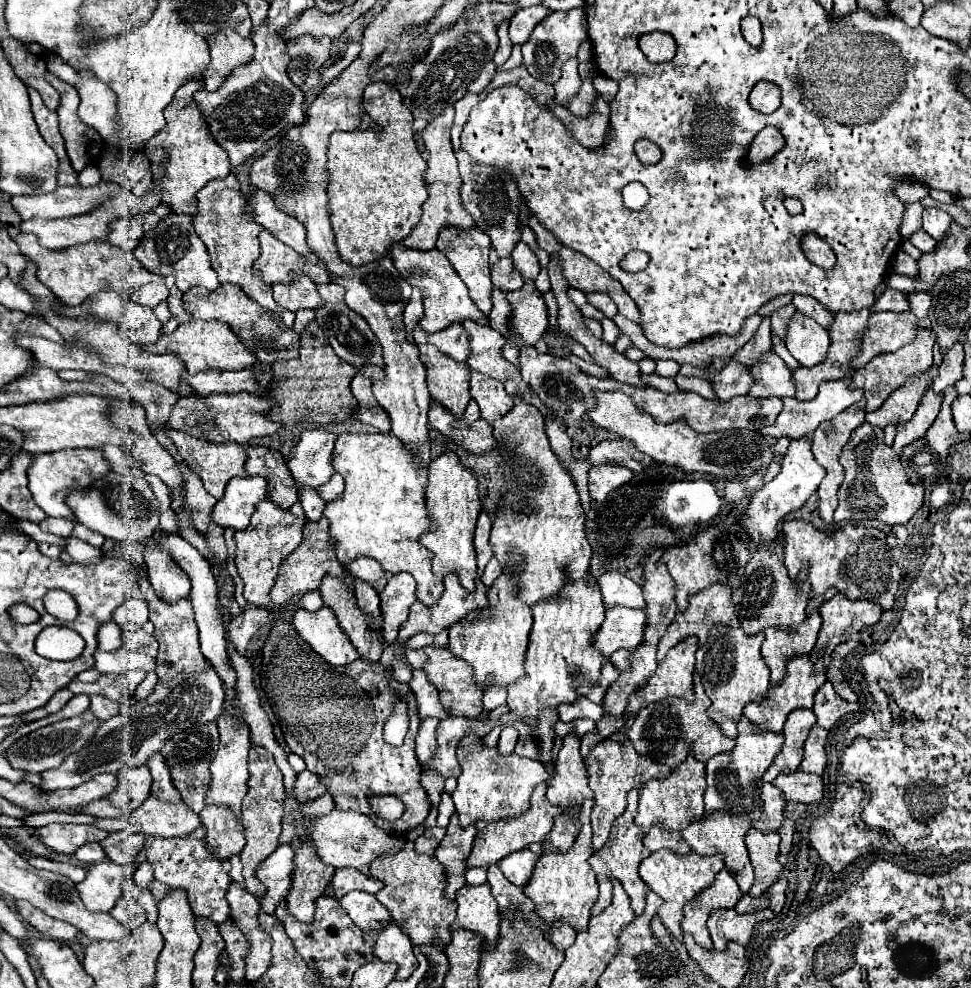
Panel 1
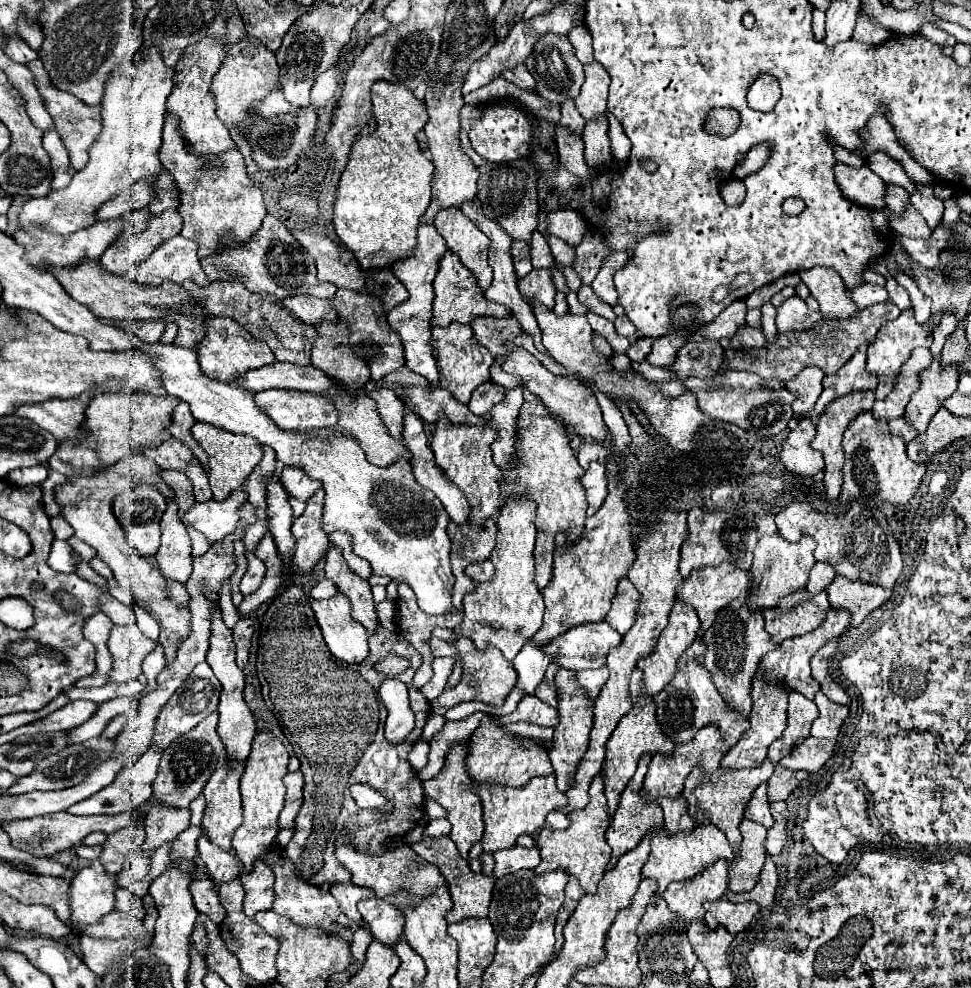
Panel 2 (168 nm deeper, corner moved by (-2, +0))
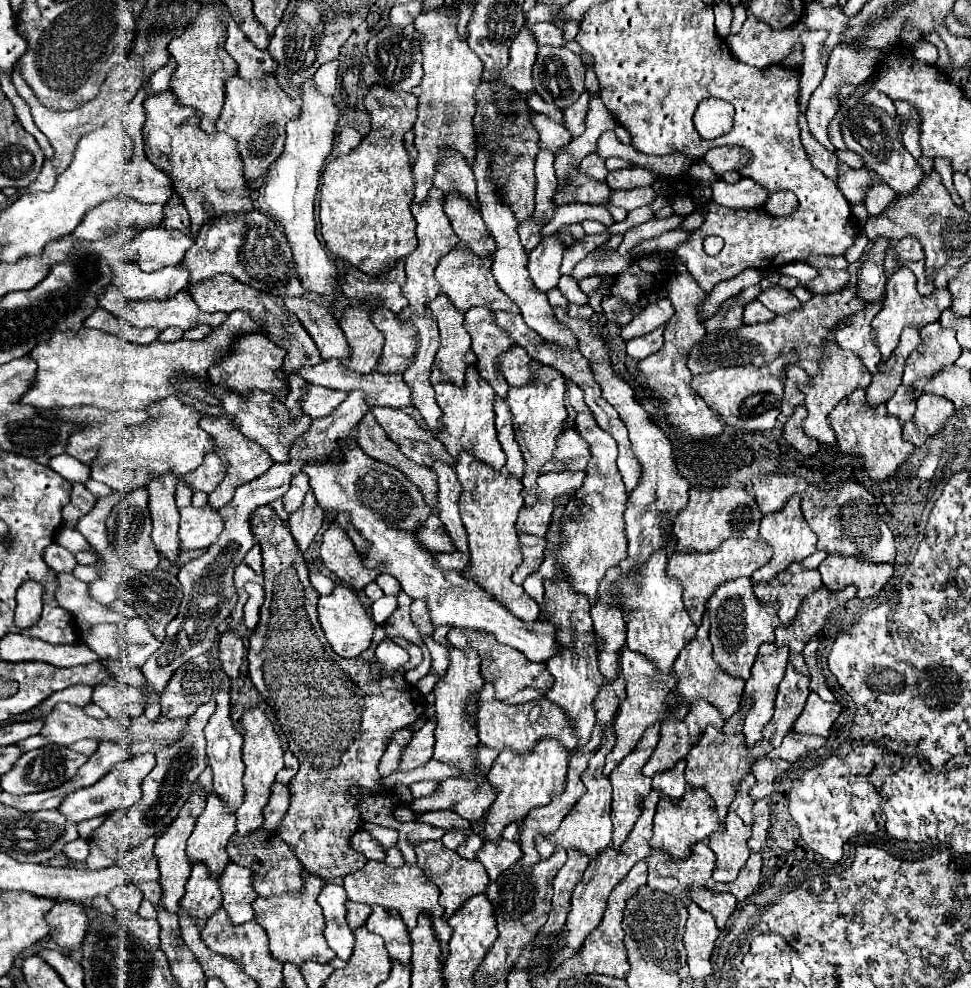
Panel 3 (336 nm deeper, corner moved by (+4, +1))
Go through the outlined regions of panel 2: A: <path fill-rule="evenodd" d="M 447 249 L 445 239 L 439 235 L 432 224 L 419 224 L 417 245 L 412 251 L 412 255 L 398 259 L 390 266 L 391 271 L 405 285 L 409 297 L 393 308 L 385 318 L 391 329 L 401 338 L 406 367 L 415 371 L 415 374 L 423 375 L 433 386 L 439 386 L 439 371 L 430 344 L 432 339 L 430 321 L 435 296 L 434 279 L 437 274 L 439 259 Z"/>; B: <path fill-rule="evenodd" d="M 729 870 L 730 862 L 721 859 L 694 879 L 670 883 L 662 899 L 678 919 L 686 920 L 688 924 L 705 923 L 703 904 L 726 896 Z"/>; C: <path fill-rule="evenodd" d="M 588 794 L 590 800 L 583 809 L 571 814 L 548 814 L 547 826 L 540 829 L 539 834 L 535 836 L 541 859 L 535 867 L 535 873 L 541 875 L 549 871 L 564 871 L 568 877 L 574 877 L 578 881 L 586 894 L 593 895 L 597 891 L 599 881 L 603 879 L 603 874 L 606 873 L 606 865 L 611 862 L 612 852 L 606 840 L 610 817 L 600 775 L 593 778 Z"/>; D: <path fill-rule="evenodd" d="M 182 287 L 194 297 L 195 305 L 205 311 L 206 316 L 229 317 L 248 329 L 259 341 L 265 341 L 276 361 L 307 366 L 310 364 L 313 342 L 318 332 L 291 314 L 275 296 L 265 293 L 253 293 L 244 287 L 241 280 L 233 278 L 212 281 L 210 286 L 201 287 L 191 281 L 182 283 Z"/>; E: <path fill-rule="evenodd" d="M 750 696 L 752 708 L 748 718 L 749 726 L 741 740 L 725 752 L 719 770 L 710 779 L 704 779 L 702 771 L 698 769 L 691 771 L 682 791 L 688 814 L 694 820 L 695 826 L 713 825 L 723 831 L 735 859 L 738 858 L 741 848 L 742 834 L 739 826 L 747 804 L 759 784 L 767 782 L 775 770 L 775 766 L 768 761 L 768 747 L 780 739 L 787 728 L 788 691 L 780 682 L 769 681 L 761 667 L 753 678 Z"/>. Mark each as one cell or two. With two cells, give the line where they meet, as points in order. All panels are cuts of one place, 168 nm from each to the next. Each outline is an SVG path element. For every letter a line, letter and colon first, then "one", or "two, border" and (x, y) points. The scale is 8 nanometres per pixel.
A: one
B: one
C: two, border (568, 814), (567, 818), (570, 823), (566, 828), (558, 830), (547, 825)
D: one
E: two, border (767, 760), (753, 768), (747, 767), (739, 770), (720, 768)

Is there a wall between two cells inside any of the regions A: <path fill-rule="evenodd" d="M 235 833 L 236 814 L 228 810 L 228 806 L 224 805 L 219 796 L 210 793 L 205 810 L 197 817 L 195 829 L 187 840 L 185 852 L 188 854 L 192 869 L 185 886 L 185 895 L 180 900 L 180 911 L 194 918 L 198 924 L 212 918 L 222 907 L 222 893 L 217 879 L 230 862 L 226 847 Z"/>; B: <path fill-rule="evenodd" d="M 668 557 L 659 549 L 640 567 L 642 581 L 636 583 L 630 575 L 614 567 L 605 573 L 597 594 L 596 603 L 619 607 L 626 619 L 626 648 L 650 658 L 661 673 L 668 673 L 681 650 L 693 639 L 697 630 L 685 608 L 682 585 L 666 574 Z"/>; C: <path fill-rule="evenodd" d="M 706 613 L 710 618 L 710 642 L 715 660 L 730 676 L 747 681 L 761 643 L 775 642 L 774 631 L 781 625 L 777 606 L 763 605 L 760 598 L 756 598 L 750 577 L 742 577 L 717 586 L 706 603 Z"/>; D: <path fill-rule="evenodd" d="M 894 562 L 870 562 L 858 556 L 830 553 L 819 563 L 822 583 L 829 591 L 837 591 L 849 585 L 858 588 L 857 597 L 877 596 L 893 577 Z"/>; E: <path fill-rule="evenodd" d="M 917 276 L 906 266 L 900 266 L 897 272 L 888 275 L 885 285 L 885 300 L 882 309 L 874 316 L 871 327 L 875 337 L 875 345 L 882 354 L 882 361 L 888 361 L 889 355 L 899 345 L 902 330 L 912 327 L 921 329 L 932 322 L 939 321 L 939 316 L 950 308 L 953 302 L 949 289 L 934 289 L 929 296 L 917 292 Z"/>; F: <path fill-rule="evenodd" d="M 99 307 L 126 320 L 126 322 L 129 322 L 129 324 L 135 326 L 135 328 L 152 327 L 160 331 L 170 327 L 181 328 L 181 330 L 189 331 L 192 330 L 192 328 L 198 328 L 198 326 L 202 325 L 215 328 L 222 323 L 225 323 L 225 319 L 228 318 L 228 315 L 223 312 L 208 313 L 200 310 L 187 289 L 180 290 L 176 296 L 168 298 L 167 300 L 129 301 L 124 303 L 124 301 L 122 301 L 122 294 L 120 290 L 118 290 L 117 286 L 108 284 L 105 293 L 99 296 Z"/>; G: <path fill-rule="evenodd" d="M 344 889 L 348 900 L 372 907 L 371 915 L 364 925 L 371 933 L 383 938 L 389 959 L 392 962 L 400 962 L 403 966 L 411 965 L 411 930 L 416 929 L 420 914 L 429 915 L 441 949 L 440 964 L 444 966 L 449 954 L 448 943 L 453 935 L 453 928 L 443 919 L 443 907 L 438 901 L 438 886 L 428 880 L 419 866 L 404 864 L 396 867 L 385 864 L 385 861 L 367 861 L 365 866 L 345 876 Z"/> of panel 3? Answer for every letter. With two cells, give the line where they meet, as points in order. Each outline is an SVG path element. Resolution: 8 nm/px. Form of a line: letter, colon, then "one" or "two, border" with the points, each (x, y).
A: two, border (192, 865), (197, 862), (202, 863), (216, 879)
B: one
C: one
D: one
E: one
F: one
G: two, border (371, 906), (378, 904), (394, 909), (409, 933)

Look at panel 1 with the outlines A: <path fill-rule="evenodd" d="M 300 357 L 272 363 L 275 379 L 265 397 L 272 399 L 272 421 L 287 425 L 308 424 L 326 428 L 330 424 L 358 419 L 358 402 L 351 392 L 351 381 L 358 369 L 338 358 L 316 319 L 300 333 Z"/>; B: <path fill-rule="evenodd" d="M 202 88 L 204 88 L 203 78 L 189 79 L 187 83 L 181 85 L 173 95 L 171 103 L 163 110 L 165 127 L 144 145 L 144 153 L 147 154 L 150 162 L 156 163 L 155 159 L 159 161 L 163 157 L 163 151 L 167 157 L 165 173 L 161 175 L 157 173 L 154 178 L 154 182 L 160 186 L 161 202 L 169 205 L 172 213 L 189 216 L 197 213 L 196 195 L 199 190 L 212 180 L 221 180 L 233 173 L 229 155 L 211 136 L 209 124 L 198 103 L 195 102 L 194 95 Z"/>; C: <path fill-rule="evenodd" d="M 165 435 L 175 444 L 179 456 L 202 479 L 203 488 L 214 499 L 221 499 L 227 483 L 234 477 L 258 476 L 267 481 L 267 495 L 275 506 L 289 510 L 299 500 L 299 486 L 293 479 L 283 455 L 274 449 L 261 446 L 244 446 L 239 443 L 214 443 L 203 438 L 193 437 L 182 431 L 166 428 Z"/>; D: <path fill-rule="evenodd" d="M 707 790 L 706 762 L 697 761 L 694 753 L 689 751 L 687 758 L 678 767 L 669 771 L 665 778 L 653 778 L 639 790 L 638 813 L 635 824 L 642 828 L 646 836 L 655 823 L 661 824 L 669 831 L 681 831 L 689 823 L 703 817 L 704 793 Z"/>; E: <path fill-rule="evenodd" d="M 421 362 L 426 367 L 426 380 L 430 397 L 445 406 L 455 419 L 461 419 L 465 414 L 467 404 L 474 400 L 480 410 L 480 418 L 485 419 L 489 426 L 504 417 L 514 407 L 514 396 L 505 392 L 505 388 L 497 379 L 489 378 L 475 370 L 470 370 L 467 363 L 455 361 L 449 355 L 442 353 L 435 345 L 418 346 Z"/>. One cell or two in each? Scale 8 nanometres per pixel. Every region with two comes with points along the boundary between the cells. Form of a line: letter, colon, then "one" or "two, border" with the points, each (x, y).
A: one
B: one
C: two, border (246, 446), (244, 470), (247, 475)
D: one
E: two, border (470, 370), (469, 391), (472, 399)

